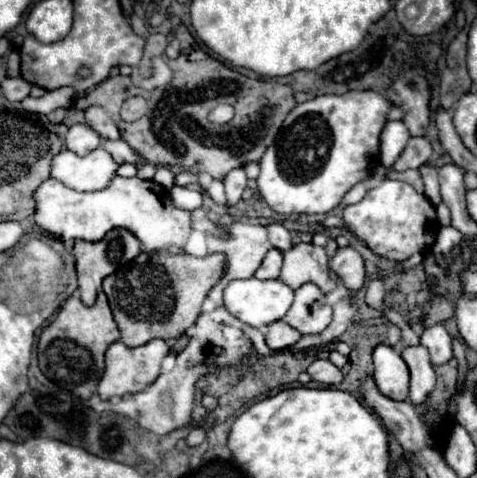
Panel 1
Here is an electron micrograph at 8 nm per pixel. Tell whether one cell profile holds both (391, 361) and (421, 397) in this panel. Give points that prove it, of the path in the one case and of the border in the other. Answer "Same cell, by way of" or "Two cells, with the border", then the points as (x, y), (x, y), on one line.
Two cells, with the border (400, 347), (400, 354), (403, 356), (405, 363), (407, 363), (407, 367), (409, 367), (409, 373), (411, 373), (411, 383), (409, 389), (410, 402)

